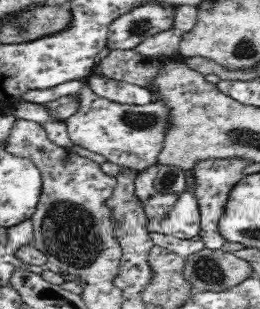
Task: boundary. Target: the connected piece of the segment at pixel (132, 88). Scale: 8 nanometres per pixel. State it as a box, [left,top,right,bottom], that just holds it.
[86,71,154,105]

